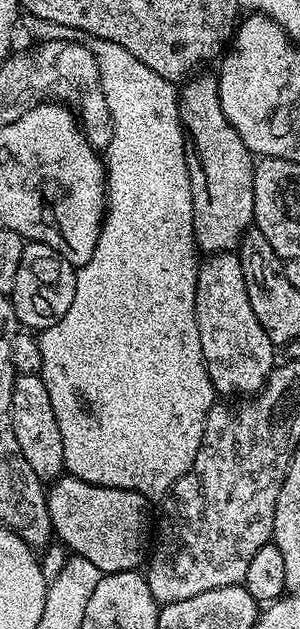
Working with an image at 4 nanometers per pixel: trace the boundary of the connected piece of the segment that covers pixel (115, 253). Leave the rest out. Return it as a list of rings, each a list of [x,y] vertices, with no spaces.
[[[84,35],[81,42],[95,55],[101,90],[105,94],[105,103],[109,106],[113,118],[113,138],[105,149],[107,206],[103,217],[103,231],[99,233],[97,246],[89,262],[85,262],[76,271],[76,289],[69,310],[55,325],[38,333],[41,350],[41,370],[38,375],[42,376],[45,390],[49,390],[49,398],[53,401],[53,414],[57,414],[57,426],[61,426],[61,438],[65,446],[63,466],[70,475],[102,487],[137,491],[148,498],[163,498],[185,475],[189,466],[193,466],[193,458],[197,458],[197,450],[201,446],[205,418],[217,402],[217,393],[207,373],[205,358],[201,354],[201,334],[197,334],[195,287],[200,261],[195,260],[197,245],[193,226],[193,198],[183,145],[183,127],[179,121],[179,93],[172,81],[161,78],[161,74],[153,74],[153,70],[149,70],[145,62],[129,54],[125,46],[117,46],[117,42],[89,35]]]

